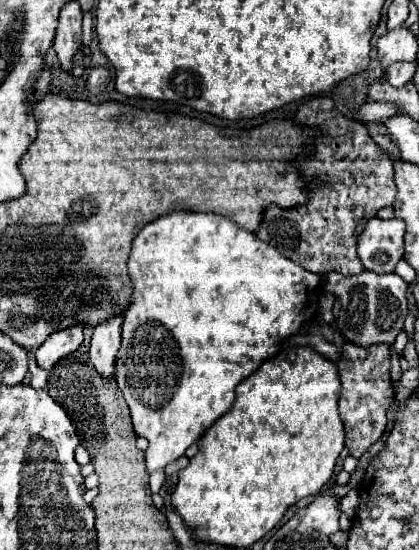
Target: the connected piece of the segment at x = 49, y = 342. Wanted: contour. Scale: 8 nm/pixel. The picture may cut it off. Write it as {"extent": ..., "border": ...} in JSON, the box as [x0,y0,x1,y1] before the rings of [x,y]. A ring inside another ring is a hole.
{"extent":[35,325,83,371],"border":[[[75,325],[69,329],[57,331],[49,335],[45,343],[35,351],[35,359],[39,367],[45,367],[45,371],[51,371],[59,363],[59,359],[79,349],[81,343],[83,343],[83,327]]]}

